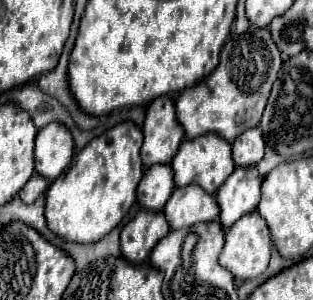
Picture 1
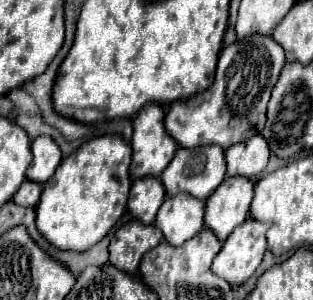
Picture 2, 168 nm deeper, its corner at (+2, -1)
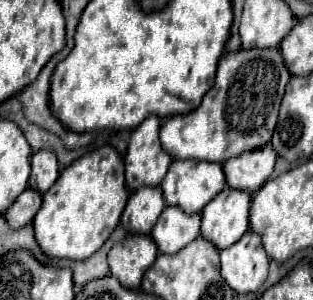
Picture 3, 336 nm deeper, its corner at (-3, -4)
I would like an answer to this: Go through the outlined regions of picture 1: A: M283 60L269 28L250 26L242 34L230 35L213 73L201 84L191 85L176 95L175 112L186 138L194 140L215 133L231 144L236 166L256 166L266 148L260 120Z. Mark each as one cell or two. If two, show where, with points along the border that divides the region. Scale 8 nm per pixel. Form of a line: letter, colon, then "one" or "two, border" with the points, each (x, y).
A: two, border (258, 126), (254, 125), (246, 129), (230, 143)

